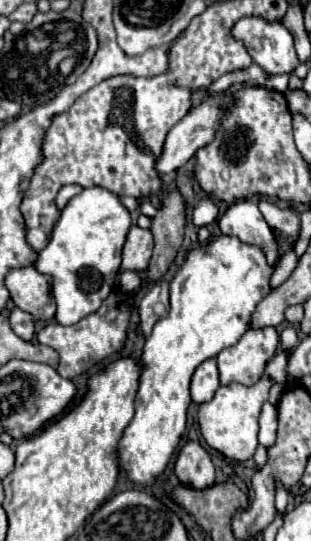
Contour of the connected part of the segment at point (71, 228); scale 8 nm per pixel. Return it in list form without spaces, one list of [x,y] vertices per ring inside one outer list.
[[[101,187],[83,189],[61,211],[49,245],[35,261],[35,269],[51,277],[51,293],[57,303],[55,319],[61,325],[75,325],[95,313],[113,291],[119,275],[119,255],[129,227],[129,211],[115,193]]]

